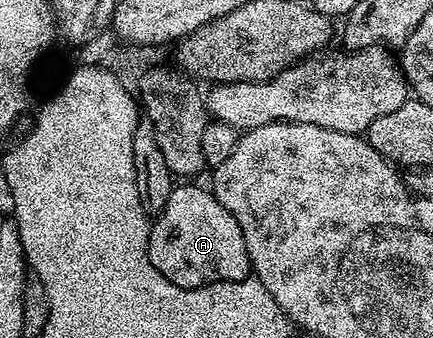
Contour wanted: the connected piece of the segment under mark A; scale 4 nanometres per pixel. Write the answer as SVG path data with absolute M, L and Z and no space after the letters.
M173 186L165 207L151 220L148 256L154 269L179 287L204 287L208 283L247 279L250 275L246 237L242 237L238 221L211 190L200 187Z

